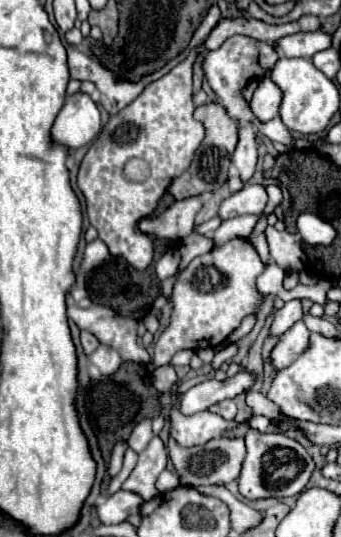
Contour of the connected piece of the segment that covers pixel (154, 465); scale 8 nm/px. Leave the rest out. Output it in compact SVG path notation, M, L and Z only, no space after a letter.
M156 435L150 441L150 445L140 453L136 467L130 473L130 477L124 481L122 489L140 495L144 501L156 497L158 491L156 491L154 483L156 483L158 475L166 469L166 463L168 463L168 451L166 451L164 443L160 441L160 437Z

